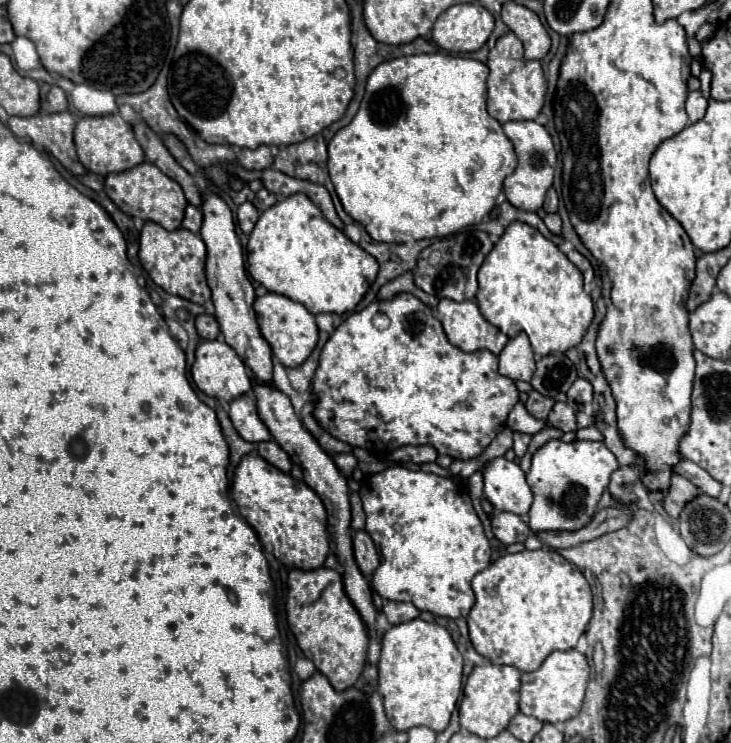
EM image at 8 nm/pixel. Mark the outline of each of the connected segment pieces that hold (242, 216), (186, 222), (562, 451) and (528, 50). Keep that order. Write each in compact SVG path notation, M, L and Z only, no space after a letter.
M250 201L242 203L242 205L238 207L238 213L236 213L236 215L238 215L238 225L240 225L240 229L242 229L244 233L250 233L250 231L254 229L258 217L260 217L258 209L256 209Z
M190 205L186 207L186 215L182 219L182 227L184 229L190 229L192 233L198 233L200 227L202 227L202 211L196 207L196 205Z
M550 439L548 443L544 443L534 455L532 455L532 467L526 475L528 485L534 493L534 503L530 507L528 513L528 527L534 533L544 533L544 531L578 531L582 527L586 527L598 507L598 501L604 493L604 489L610 483L610 475L618 469L618 461L614 457L614 453L600 441L572 441L572 443L564 443L562 439Z
M514 1L502 5L502 21L524 45L526 59L544 59L550 51L550 35L534 11Z

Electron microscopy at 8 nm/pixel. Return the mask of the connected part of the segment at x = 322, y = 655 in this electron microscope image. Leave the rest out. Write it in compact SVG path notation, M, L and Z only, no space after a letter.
M328 567L314 571L292 569L288 575L286 615L300 649L328 677L334 689L348 689L358 681L368 653L368 629L348 599L338 571Z

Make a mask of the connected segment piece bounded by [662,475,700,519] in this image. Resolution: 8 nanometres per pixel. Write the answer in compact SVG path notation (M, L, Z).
M672 475L672 481L670 481L670 489L666 491L664 499L662 499L662 505L664 505L664 511L670 515L670 517L678 517L678 513L682 511L682 505L686 501L690 501L690 497L696 497L700 491L694 489L694 485L690 485L690 481L686 481L684 477L678 477L678 475Z

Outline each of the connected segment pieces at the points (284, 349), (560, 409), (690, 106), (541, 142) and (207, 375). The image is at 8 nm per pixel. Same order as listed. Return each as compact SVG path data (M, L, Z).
M266 293L264 297L256 297L254 311L258 317L260 333L268 341L268 345L272 347L272 353L280 359L280 363L284 367L302 365L318 343L318 327L316 327L314 315L308 313L304 305L278 293Z
M556 401L550 415L548 415L548 425L558 427L562 431L576 431L576 421L574 421L574 409L572 405L564 401Z
M692 91L686 99L686 113L690 117L690 123L700 121L704 117L706 109L708 109L708 99L700 91Z
M508 121L504 123L504 133L512 141L516 155L518 155L518 167L516 171L506 177L504 181L504 195L506 199L524 211L538 211L544 203L544 195L552 185L554 169L556 169L556 151L550 133L536 121Z
M222 339L214 341L202 341L196 349L196 361L192 365L192 379L200 391L204 391L210 397L218 397L224 401L232 401L238 397L238 393L248 393L252 389L252 379L244 369L242 359L236 355L236 351L224 343Z

